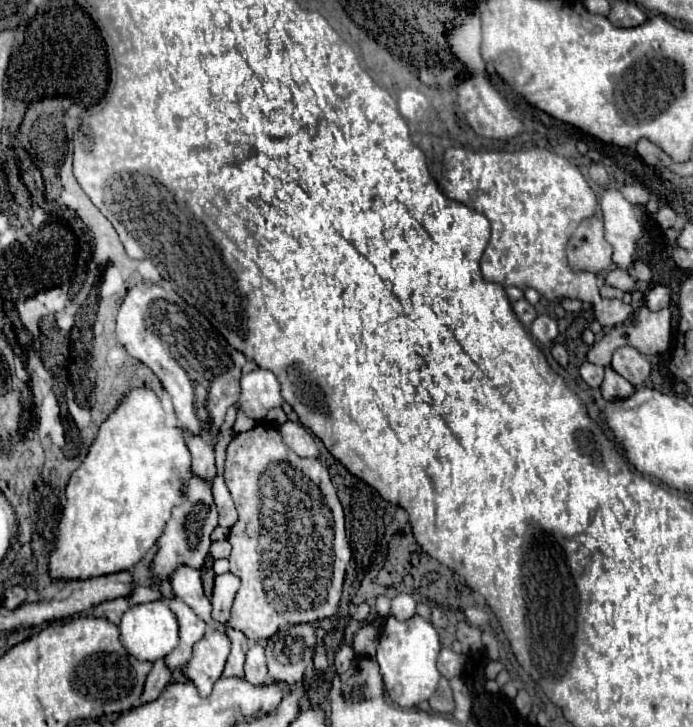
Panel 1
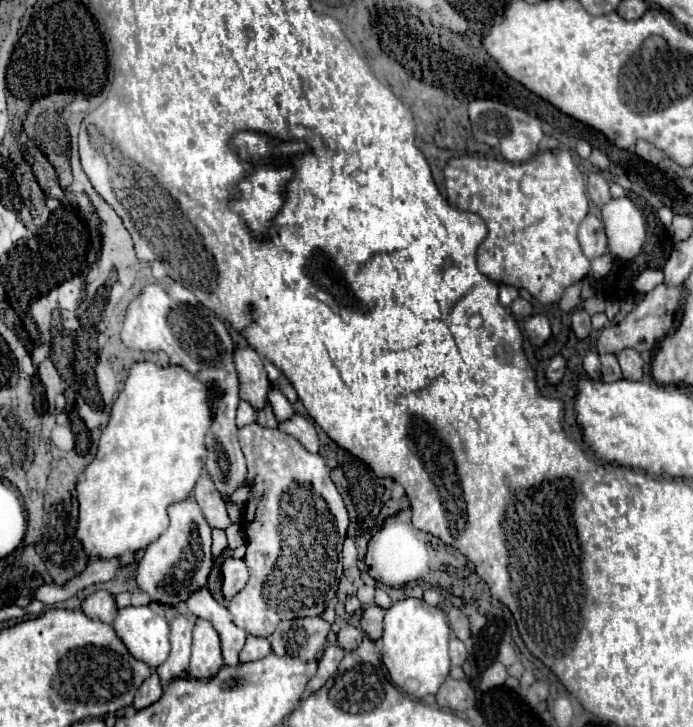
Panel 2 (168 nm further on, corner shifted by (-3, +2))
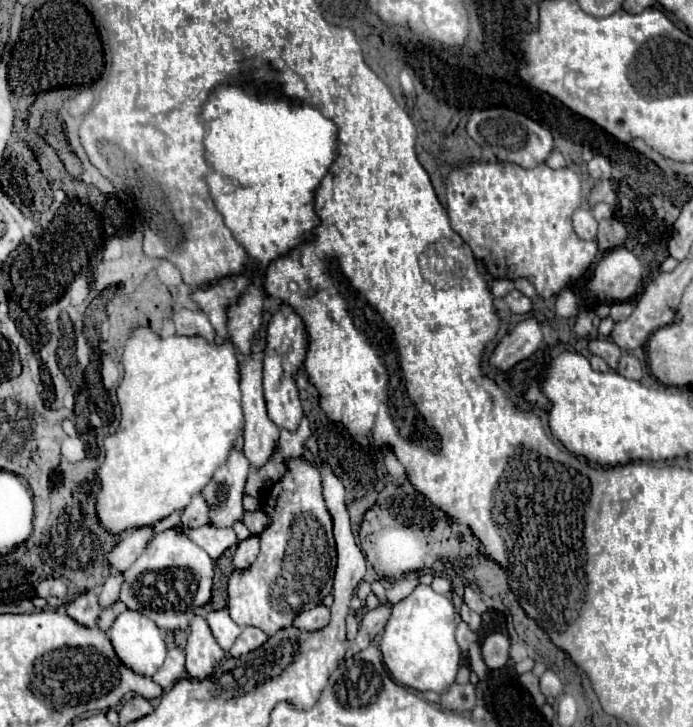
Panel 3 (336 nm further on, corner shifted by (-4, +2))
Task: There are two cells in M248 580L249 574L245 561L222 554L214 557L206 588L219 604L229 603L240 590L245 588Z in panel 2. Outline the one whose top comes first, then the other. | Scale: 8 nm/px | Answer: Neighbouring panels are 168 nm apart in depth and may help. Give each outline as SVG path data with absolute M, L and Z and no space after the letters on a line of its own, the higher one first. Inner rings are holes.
M222 554L218 557L214 557L214 564L206 582L206 588L208 588L214 600L219 602L219 604L225 603L222 593L222 575L221 575L221 567L223 565L224 559L225 554Z
M225 556L221 567L222 593L225 603L231 602L240 590L245 588L249 580L248 569L245 561Z

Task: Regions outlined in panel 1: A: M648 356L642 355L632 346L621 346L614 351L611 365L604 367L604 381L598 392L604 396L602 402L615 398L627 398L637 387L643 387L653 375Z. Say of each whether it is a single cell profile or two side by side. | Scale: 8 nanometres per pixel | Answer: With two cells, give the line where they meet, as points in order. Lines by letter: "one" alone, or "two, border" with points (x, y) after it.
A: two, border (610, 367), (623, 377), (635, 388)

